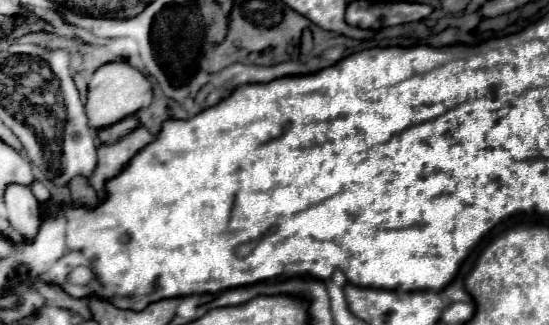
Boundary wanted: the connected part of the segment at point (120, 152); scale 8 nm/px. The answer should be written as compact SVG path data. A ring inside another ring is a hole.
M139 125L137 129L121 137L117 143L103 143L97 149L97 169L93 171L93 177L89 177L89 185L97 191L99 197L103 197L103 183L117 175L127 165L127 161L137 151L141 151L149 141L153 141L153 135L143 125Z

